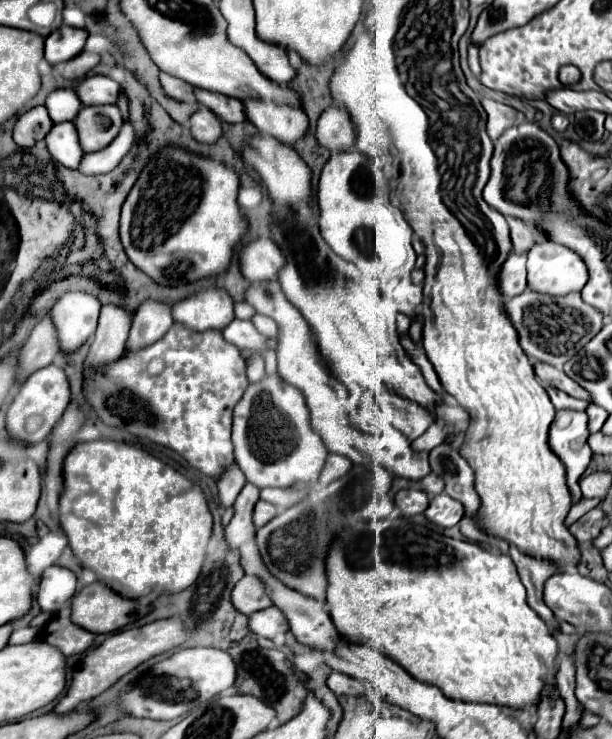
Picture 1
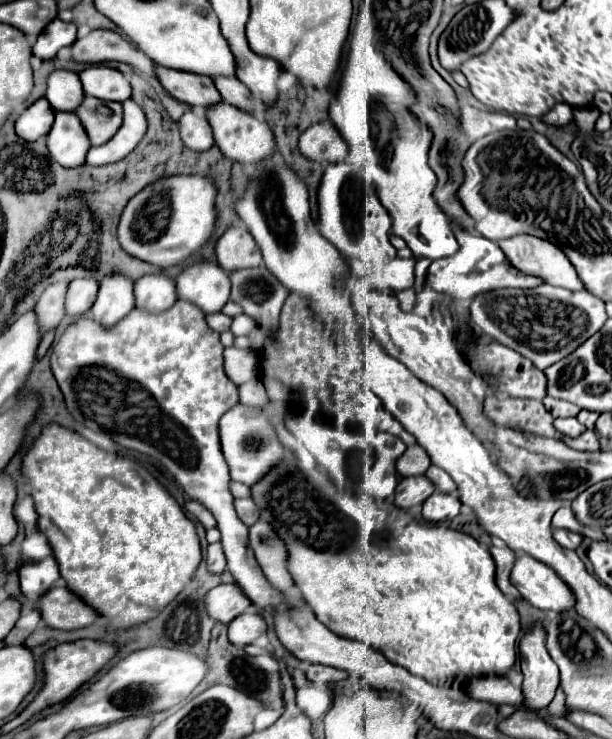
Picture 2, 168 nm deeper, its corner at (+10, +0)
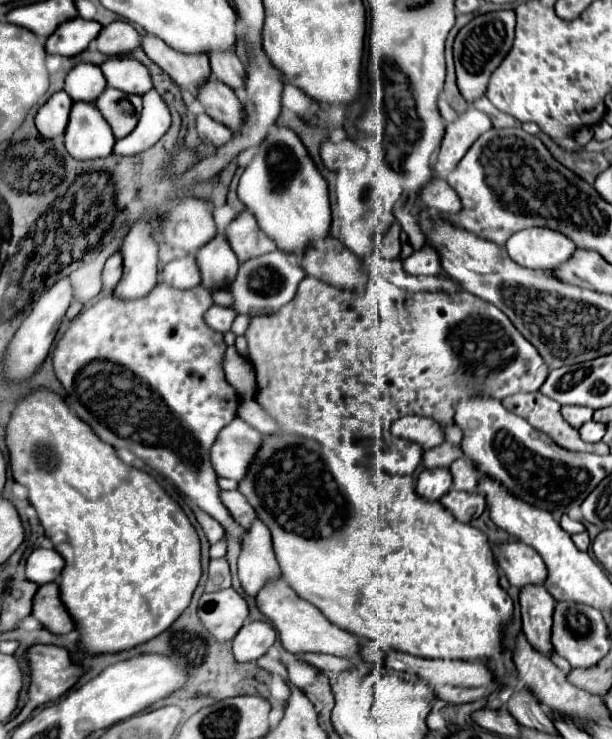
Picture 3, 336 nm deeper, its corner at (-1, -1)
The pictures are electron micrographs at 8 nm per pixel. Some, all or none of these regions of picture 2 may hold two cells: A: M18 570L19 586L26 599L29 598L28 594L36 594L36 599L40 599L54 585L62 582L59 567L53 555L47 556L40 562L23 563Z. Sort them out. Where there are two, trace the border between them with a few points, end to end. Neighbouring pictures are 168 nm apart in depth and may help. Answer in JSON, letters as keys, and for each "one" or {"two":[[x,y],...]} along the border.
{"A":"one"}

